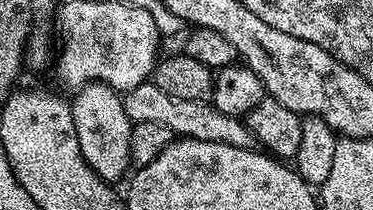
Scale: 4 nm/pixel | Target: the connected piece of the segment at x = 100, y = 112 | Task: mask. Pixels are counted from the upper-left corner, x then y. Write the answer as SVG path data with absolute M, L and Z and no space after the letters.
M87 83L77 88L75 99L70 103L72 121L76 125L76 137L80 153L94 174L103 181L115 181L132 167L130 157L130 133L132 124L124 113L122 95L106 83Z

